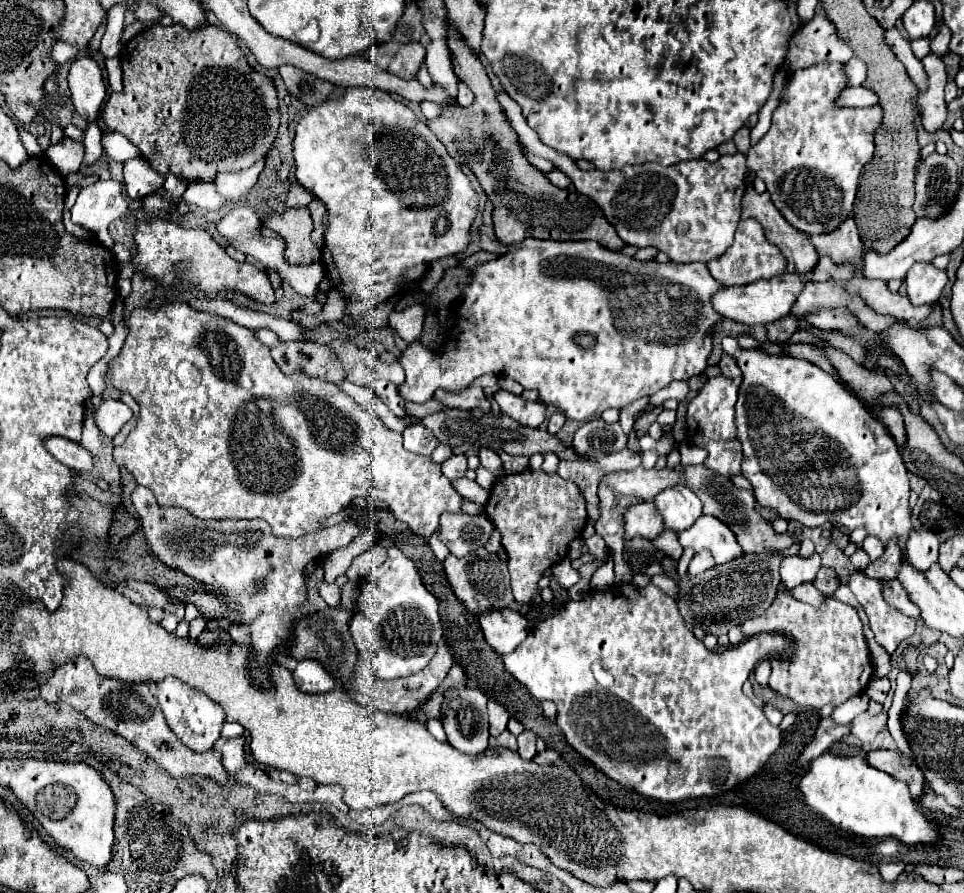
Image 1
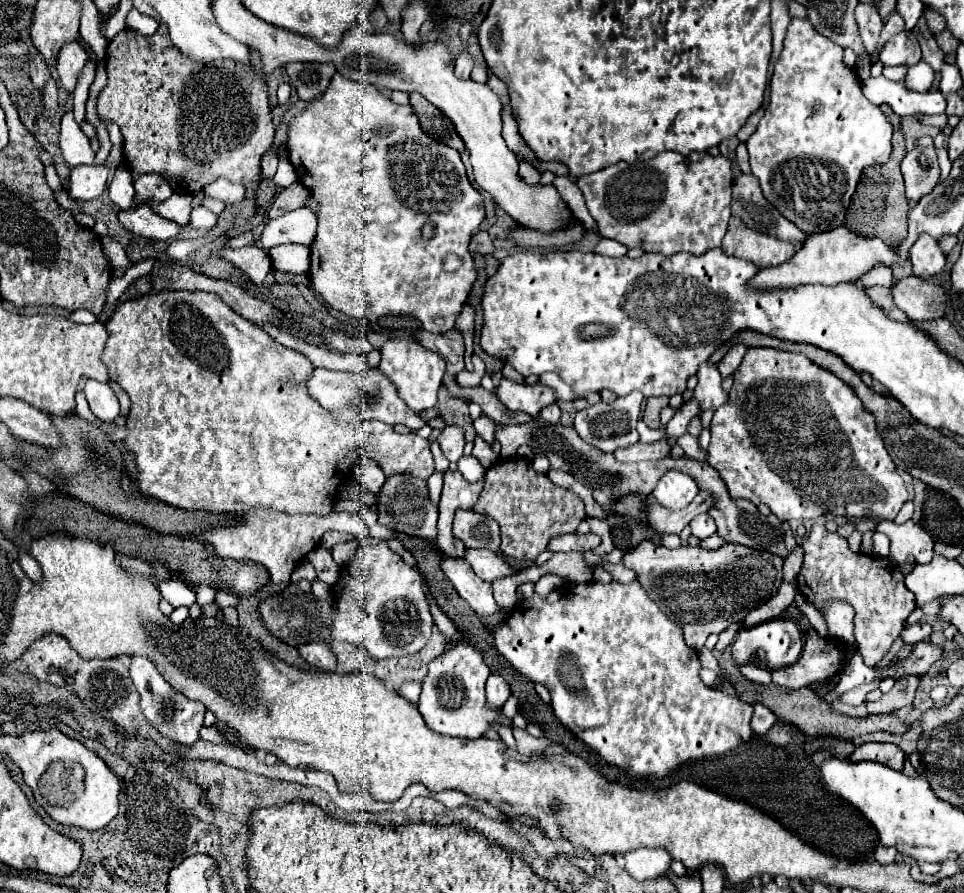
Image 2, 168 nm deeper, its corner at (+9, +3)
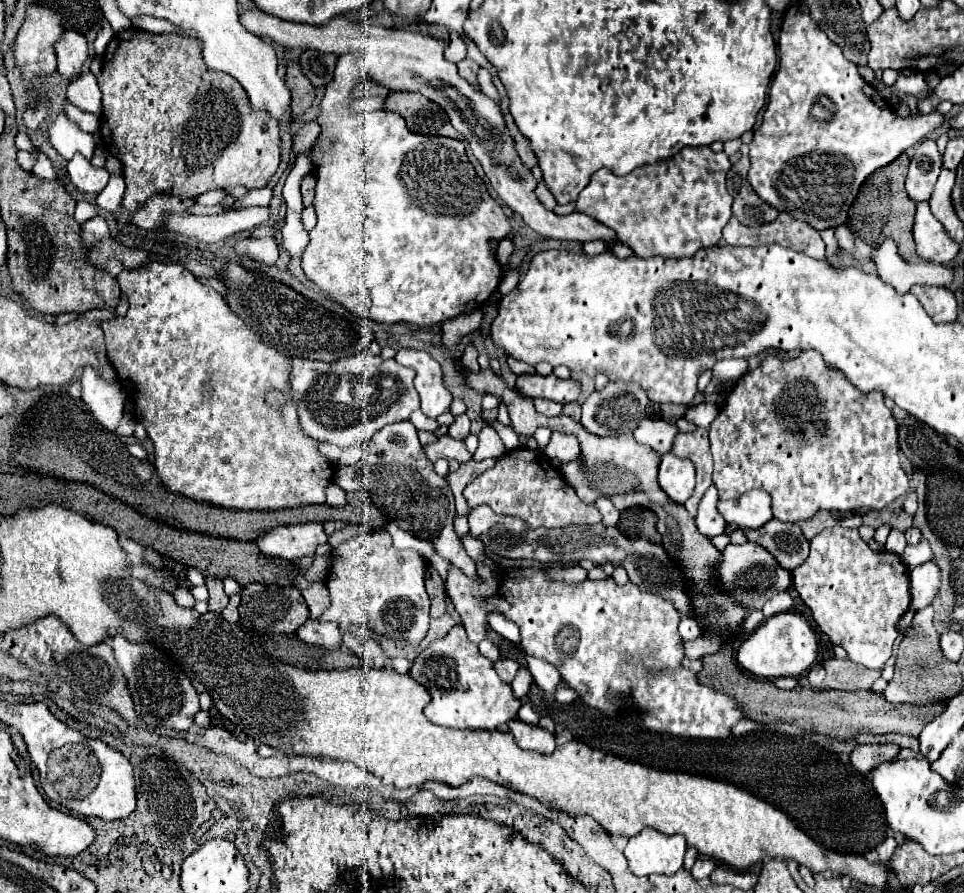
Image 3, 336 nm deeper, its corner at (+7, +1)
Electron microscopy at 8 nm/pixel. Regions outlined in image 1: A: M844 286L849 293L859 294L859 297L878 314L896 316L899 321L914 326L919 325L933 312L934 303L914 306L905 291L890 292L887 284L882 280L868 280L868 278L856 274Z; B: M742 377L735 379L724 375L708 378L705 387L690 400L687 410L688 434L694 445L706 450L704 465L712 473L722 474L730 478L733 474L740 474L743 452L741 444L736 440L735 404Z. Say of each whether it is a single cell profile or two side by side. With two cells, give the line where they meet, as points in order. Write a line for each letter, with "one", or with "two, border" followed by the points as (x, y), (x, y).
A: one
B: one

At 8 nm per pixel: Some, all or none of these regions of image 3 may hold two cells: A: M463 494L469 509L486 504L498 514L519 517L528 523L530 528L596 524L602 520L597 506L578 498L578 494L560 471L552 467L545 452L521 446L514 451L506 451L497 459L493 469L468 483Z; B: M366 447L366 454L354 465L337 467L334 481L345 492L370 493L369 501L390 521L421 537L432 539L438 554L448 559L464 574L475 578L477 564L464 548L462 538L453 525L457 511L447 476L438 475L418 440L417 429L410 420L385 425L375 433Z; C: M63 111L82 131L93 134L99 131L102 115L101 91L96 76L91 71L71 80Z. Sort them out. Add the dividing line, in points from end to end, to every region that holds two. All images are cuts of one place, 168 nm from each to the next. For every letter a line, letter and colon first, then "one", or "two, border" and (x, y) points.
A: one
B: one
C: two, border (67, 100), (69, 99), (80, 108), (99, 116)

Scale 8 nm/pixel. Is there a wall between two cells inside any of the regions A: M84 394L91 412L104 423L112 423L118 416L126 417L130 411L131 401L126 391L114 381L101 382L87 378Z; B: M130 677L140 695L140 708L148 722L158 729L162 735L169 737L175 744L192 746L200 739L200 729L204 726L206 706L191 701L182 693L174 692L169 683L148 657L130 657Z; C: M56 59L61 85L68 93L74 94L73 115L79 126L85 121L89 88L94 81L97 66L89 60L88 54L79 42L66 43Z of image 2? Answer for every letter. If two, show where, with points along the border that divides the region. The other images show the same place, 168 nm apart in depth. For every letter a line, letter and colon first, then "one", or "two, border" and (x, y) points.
A: two, border (107, 382), (116, 396), (117, 404), (120, 408), (119, 415)
B: one
C: two, border (89, 60), (83, 67), (82, 74), (73, 90), (74, 93)

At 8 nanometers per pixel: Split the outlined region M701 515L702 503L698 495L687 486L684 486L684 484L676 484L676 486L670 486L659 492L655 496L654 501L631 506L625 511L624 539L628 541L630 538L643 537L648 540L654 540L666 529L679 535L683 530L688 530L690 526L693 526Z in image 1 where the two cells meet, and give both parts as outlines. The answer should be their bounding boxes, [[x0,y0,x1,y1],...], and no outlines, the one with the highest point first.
[[654,484,702,534],[624,501,666,541]]

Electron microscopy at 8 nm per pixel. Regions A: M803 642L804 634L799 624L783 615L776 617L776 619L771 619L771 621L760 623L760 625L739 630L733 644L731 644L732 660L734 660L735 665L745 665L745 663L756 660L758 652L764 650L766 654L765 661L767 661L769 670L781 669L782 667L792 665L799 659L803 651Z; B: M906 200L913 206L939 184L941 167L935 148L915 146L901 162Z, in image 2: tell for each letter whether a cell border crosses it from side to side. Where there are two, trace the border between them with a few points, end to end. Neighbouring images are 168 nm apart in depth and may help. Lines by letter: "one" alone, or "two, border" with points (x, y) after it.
A: one
B: one

